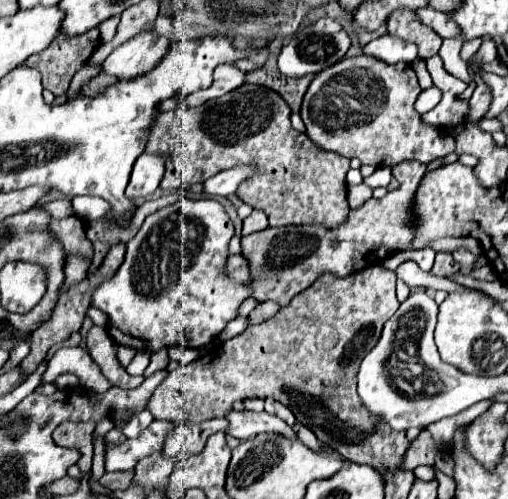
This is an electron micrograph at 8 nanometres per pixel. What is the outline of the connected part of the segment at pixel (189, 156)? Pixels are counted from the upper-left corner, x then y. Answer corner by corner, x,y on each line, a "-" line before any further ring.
244,84
240,90
234,90
218,100
208,100
198,108
178,108
170,118
170,112
162,112
148,136
146,152
160,154
166,162
166,174
160,182
164,190
180,190
192,184
204,182
220,170
228,170
238,164
248,164
254,170
248,182
242,182
236,196
250,204
252,208
264,210
270,226
288,226
288,224
322,224
326,228
336,228
342,224
350,212
346,202
346,172
350,170
350,160
334,152
324,152
306,134
296,132
290,126
290,108
274,92
264,86

